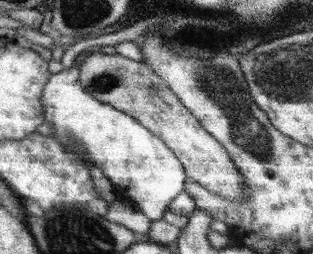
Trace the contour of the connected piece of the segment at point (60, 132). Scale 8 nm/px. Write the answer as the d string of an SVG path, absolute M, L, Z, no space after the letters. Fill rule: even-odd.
M73 67L71 68L64 68L59 73L54 74L50 78L50 82L46 84L46 88L43 91L43 109L45 109L45 116L43 116L43 122L49 122L53 128L54 133L51 134L51 136L55 137L55 140L58 140L59 143L63 145L63 148L66 149L67 152L75 153L75 155L79 155L85 163L87 163L87 166L91 167L91 165L87 162L89 160L93 165L97 166L97 168L101 169L103 171L103 175L109 179L111 182L111 185L113 186L116 194L118 196L121 196L125 201L132 206L137 206L137 208L141 209L141 212L147 216L147 218L153 220L161 220L164 218L167 210L169 210L169 204L170 202L176 197L179 196L180 192L183 192L183 190L186 188L186 179L188 178L186 176L185 169L183 168L182 161L178 159L174 151L165 143L165 141L159 137L156 133L153 133L146 127L146 125L143 125L140 121L135 120L135 117L132 117L128 113L124 113L122 110L115 108L114 105L105 104L103 101L99 100L99 98L96 98L89 90L84 89L81 84L81 68ZM78 148L83 148L84 151L87 153L87 156L89 156L89 159L83 158L77 151Z

